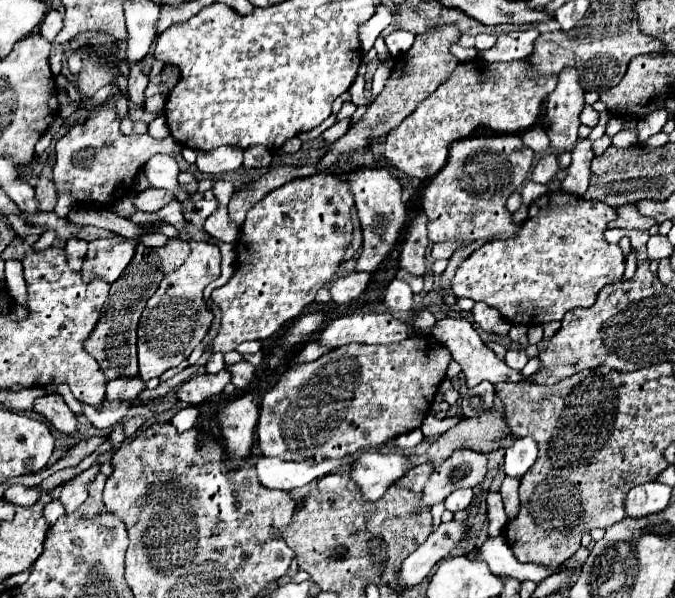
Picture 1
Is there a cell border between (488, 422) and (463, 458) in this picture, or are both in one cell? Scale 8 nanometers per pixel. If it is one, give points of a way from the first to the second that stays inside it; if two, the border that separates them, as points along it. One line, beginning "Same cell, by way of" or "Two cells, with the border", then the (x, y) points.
Two cells, with the border (436, 468), (442, 465), (443, 461), (448, 459), (448, 456), (451, 456), (455, 449), (474, 449), (475, 451), (488, 454)

